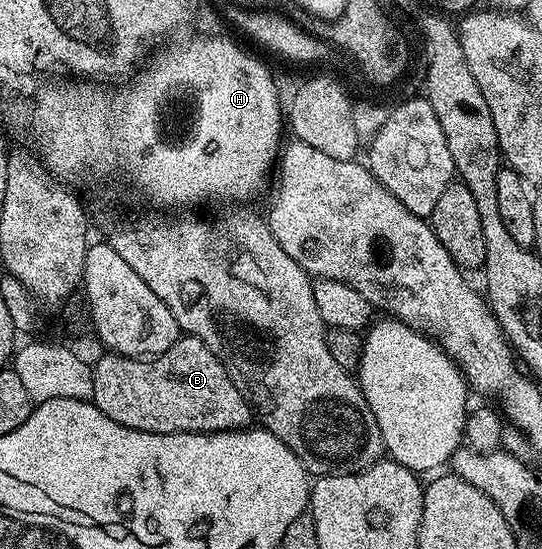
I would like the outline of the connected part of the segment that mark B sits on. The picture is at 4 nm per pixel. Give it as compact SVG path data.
M193 335L178 339L167 353L152 358L132 359L126 355L102 354L98 363L92 364L93 398L91 402L111 421L127 429L143 433L175 433L176 431L236 431L250 426L251 408L244 393L235 385L224 363Z

